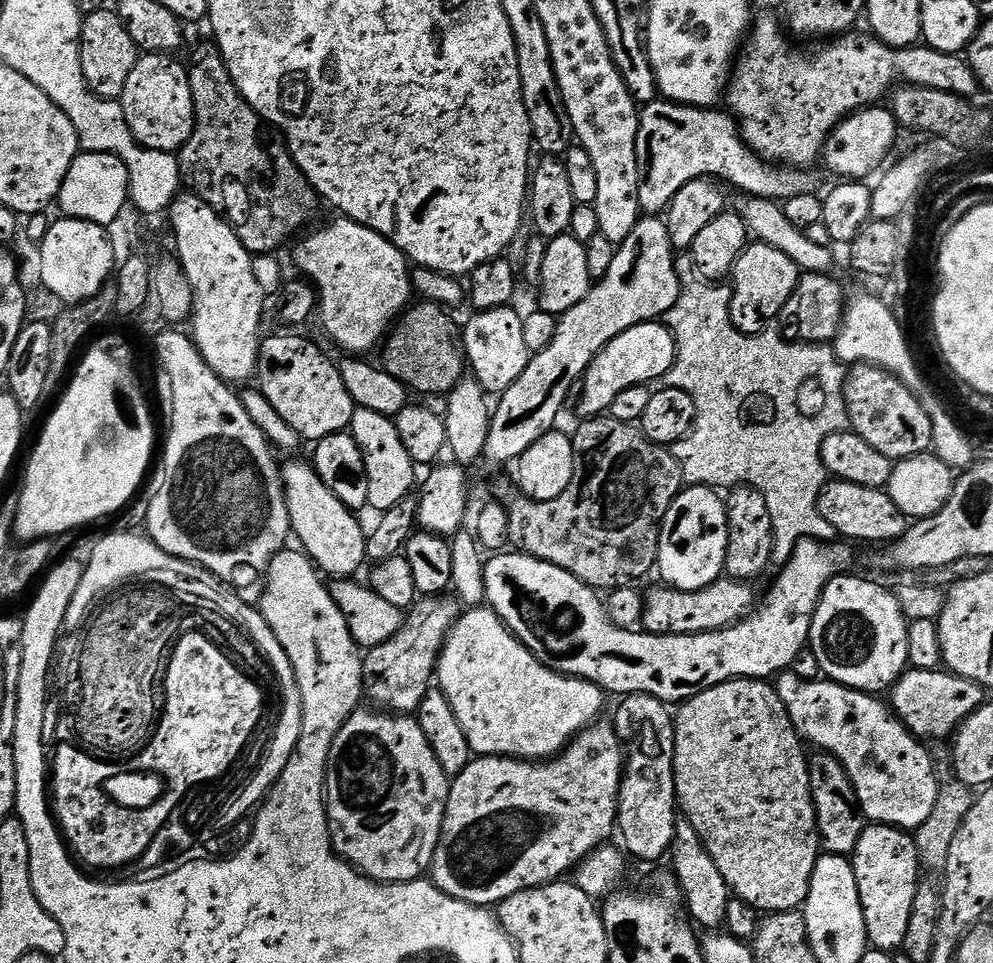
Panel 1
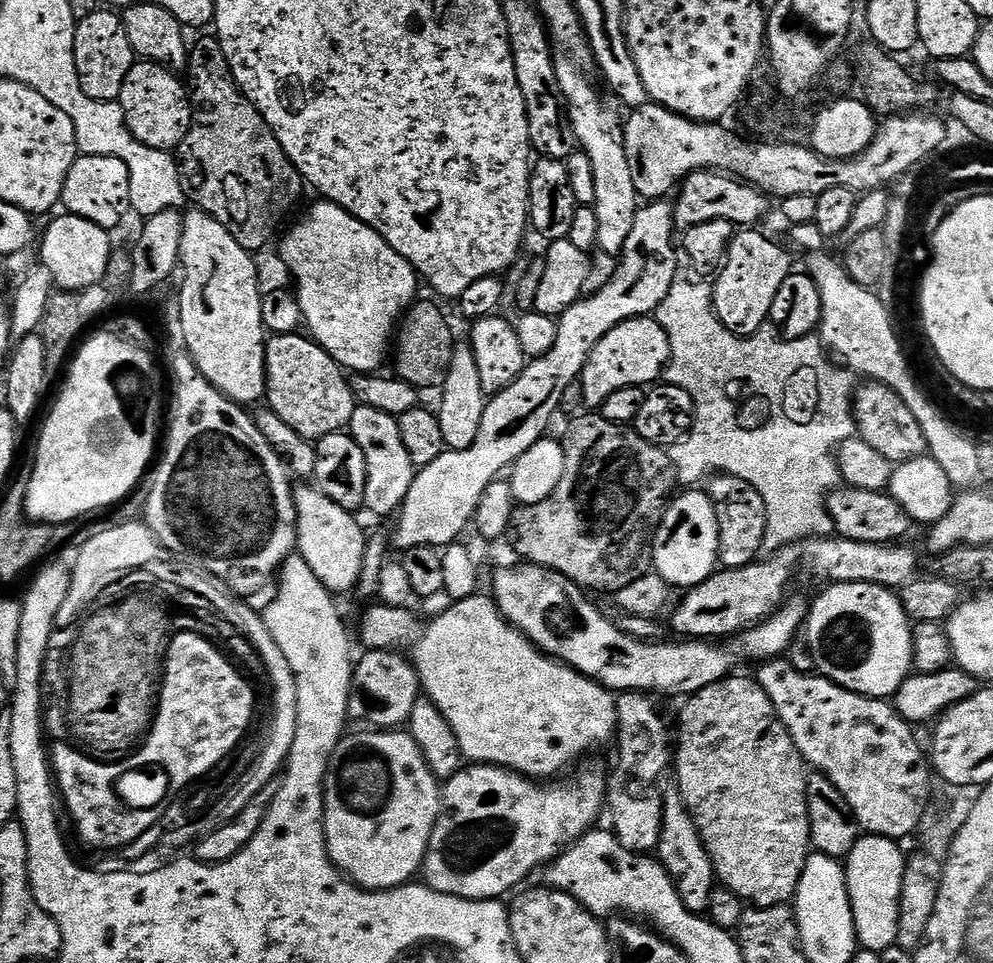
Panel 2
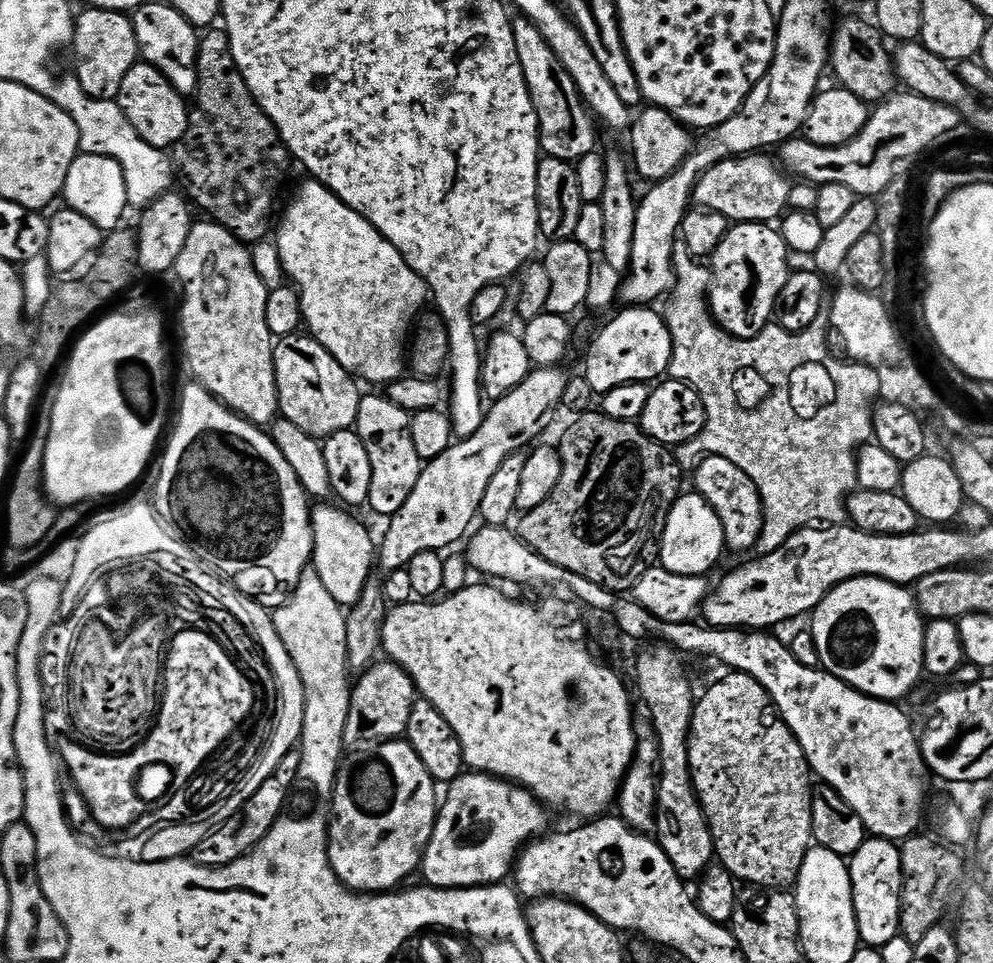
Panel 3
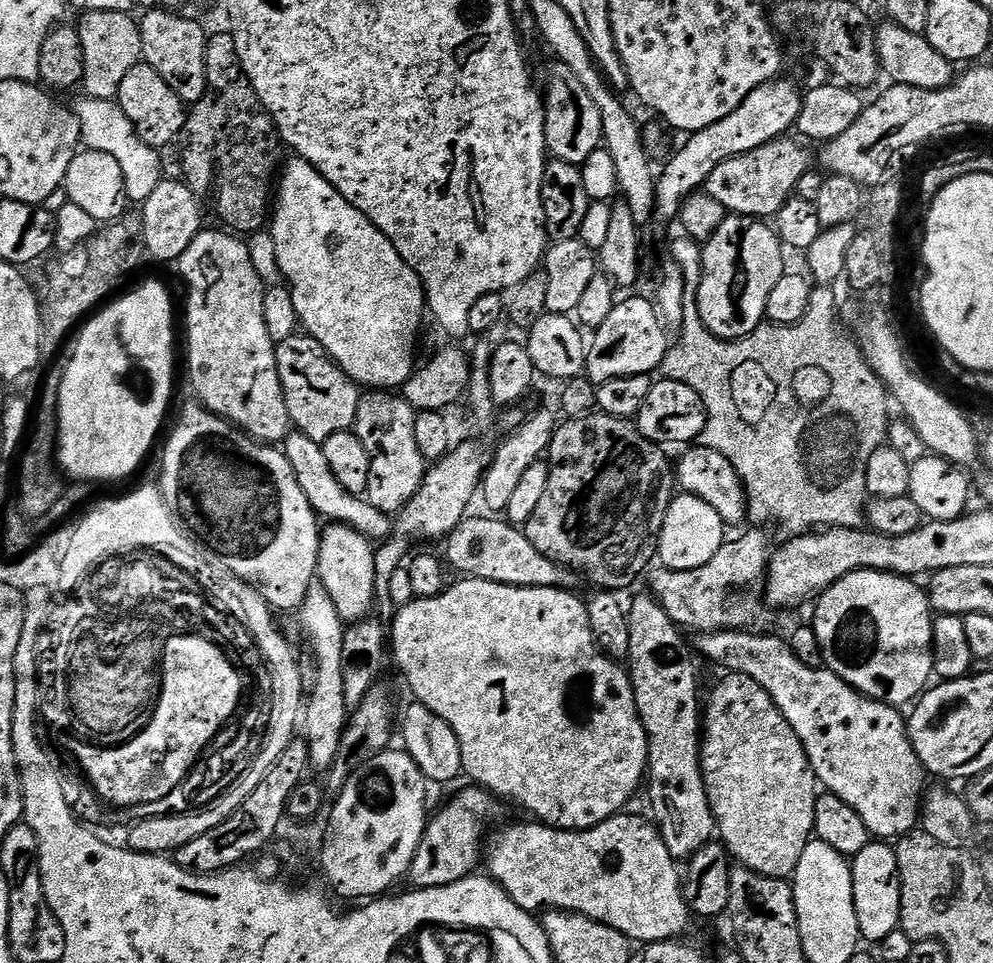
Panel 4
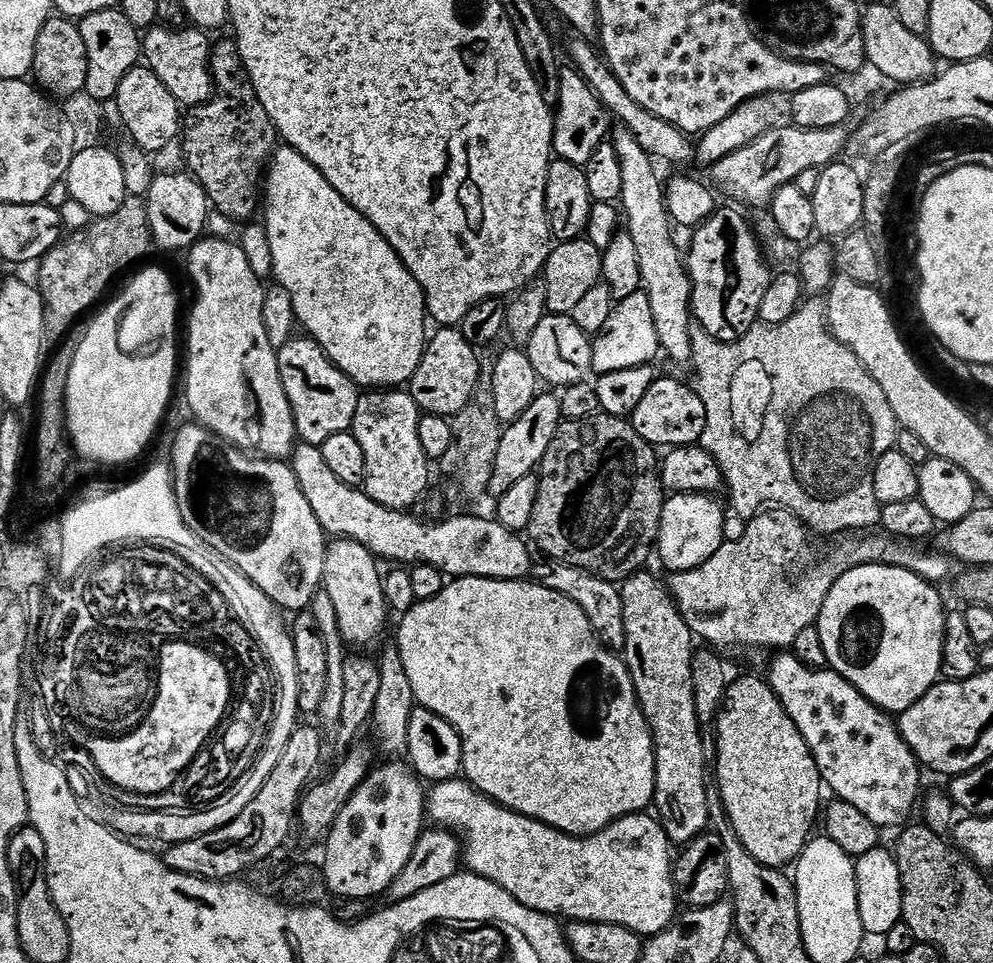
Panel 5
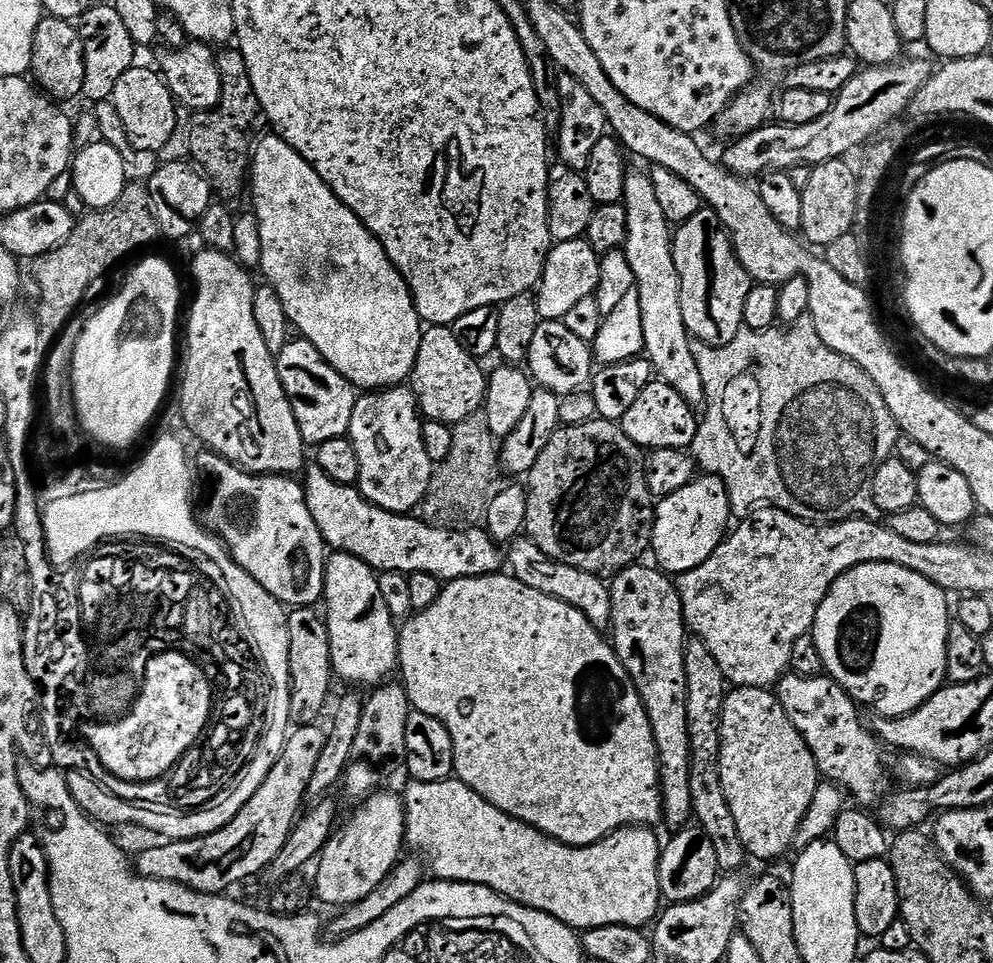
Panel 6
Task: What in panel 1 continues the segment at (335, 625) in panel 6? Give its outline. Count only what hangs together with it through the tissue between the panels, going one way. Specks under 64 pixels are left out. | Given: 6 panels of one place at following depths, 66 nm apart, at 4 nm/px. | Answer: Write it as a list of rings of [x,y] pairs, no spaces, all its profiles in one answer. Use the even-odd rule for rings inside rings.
[[[292,460],[282,468],[282,479],[284,481],[284,497],[288,503],[288,513],[290,514],[290,522],[292,523],[292,532],[300,539],[299,547],[303,549],[309,560],[316,565],[321,573],[329,572],[332,578],[352,578],[357,574],[360,563],[365,563],[364,541],[366,539],[365,529],[360,529],[360,524],[355,520],[353,509],[342,506],[342,502],[338,502],[338,498],[334,498],[334,494],[330,494],[330,490],[326,490],[326,482],[322,482],[322,478],[318,478],[315,468],[311,463],[300,460]]]

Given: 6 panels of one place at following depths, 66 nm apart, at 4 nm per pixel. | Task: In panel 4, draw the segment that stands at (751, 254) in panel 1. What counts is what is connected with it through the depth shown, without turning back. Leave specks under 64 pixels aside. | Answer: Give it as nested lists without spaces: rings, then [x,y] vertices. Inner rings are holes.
[[[728,214],[725,215],[722,226],[718,226],[718,230],[714,230],[714,234],[703,241],[700,254],[700,285],[696,287],[696,305],[702,322],[719,340],[742,340],[765,323],[770,293],[786,274],[784,268],[786,252],[781,245],[780,237],[769,225],[767,228],[764,224],[767,223],[760,218]]]

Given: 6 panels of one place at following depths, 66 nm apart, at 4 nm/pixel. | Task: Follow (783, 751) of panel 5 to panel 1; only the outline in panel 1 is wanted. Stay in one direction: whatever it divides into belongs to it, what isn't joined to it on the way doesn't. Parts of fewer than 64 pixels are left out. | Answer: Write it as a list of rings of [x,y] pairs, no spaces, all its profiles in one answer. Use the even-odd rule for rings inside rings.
[[[727,680],[692,696],[679,705],[678,711],[680,713],[676,712],[674,716],[676,745],[673,758],[676,798],[683,815],[692,821],[698,838],[704,844],[704,849],[710,854],[710,858],[714,858],[714,866],[718,866],[718,874],[722,874],[722,878],[728,884],[729,893],[735,899],[745,900],[760,914],[797,911],[808,898],[810,878],[814,874],[814,866],[820,861],[822,845],[820,833],[816,830],[816,814],[812,811],[812,791],[808,785],[808,760],[800,749],[801,737],[792,727],[792,721],[788,719],[788,711],[785,704],[780,701],[775,687],[763,680]]]

